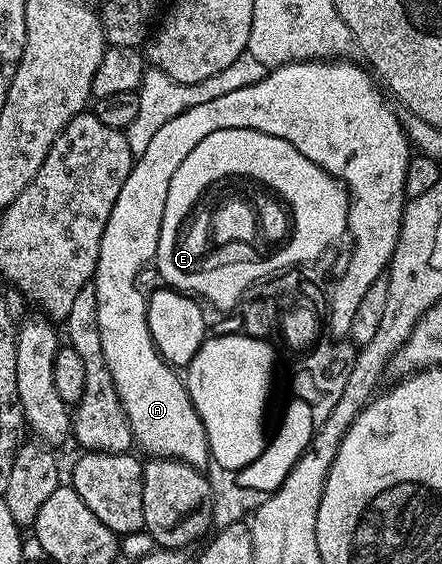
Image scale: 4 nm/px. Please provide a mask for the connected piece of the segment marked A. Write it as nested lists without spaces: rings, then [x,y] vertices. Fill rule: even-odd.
[[[292,61],[286,63],[283,67],[268,70],[265,78],[257,81],[257,85],[248,85],[245,89],[236,89],[234,93],[225,93],[221,97],[216,97],[213,101],[204,101],[202,105],[193,105],[193,109],[185,109],[185,113],[177,113],[177,117],[173,117],[173,121],[165,121],[165,125],[161,125],[161,129],[149,141],[149,146],[145,148],[145,153],[138,155],[132,162],[129,177],[125,177],[125,185],[121,185],[121,194],[117,196],[117,202],[113,205],[113,213],[109,213],[109,221],[105,225],[105,233],[101,233],[101,253],[97,257],[93,282],[95,292],[97,293],[97,325],[99,326],[98,337],[101,341],[101,353],[105,357],[107,374],[113,377],[113,385],[117,385],[117,393],[121,397],[121,405],[125,409],[127,420],[131,426],[132,440],[137,444],[137,447],[140,447],[140,449],[138,448],[140,452],[148,451],[147,455],[151,457],[177,459],[198,469],[205,468],[204,466],[208,466],[209,463],[205,425],[189,397],[186,382],[180,376],[179,379],[175,376],[175,373],[177,373],[176,368],[168,363],[159,354],[158,348],[155,347],[154,339],[150,335],[149,325],[147,324],[147,299],[144,293],[142,295],[135,288],[135,278],[138,277],[139,270],[146,263],[150,264],[157,253],[157,245],[161,237],[161,225],[165,217],[165,197],[169,197],[169,181],[173,181],[173,173],[177,173],[177,168],[181,166],[181,161],[185,161],[185,157],[189,157],[189,153],[193,153],[193,149],[197,149],[197,145],[201,145],[201,141],[205,141],[205,137],[209,137],[209,133],[217,133],[217,129],[225,129],[226,127],[244,127],[245,129],[253,129],[273,137],[281,137],[281,141],[289,141],[289,145],[293,145],[293,149],[297,149],[297,153],[301,153],[304,157],[309,157],[309,161],[313,161],[313,165],[325,169],[333,178],[339,180],[346,187],[349,196],[347,205],[347,235],[349,240],[351,239],[349,254],[355,259],[359,259],[359,257],[363,257],[363,259],[365,257],[369,257],[369,259],[373,259],[373,257],[375,259],[391,259],[393,257],[395,246],[399,240],[399,230],[401,229],[405,206],[405,169],[411,160],[413,148],[408,140],[407,132],[403,130],[402,118],[398,114],[395,116],[394,109],[383,100],[384,92],[381,90],[380,84],[373,78],[372,72],[366,66],[363,66],[364,68],[358,67],[355,63],[347,62],[351,61]]]

